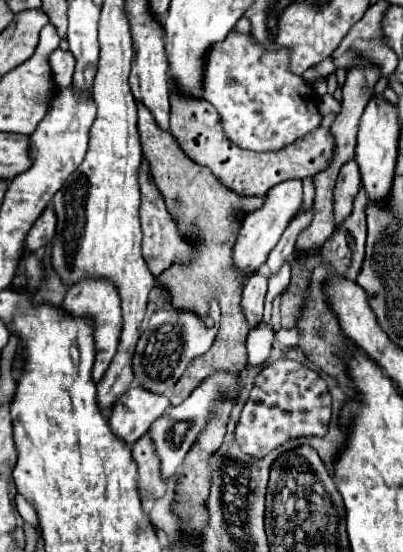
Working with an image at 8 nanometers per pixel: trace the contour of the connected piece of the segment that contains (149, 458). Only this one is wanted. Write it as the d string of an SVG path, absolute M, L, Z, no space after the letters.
M150 433L132 445L132 457L138 465L140 497L162 497L166 493L166 481L158 469L158 453L154 453L154 441L150 441Z

